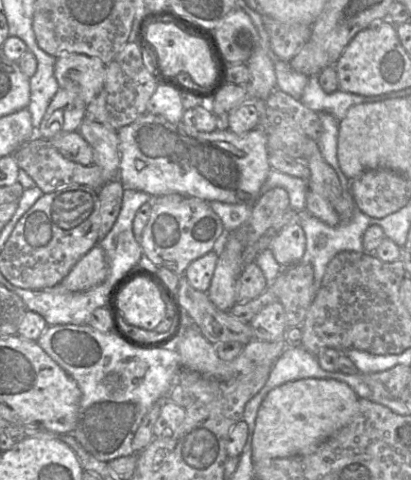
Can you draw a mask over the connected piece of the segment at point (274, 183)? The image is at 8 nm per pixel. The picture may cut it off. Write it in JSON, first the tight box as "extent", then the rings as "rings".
{"extent":[260,169,307,212],"rings":[[[271,169],[260,189],[260,195],[275,187],[281,187],[287,191],[291,209],[296,212],[306,210],[307,180]]]}

